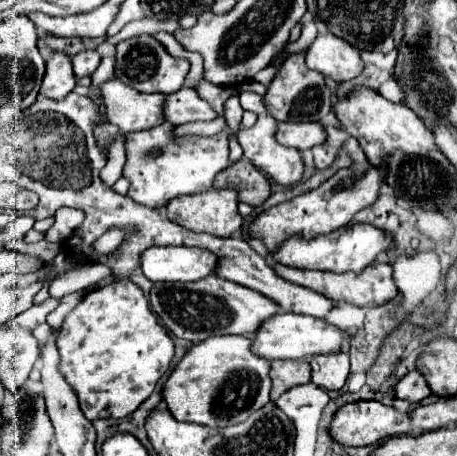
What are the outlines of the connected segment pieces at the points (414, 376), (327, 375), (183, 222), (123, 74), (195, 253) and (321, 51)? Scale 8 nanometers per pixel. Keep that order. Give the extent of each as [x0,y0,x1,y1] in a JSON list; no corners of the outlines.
[[394,370,432,404],[310,352,348,390],[166,190,242,238],[116,34,190,94],[140,246,216,282],[306,34,362,82]]

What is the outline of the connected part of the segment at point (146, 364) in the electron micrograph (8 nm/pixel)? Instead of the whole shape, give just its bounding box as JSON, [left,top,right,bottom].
[56,280,174,422]

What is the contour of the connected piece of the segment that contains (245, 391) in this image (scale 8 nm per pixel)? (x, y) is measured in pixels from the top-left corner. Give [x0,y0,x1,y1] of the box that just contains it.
[162,336,270,428]

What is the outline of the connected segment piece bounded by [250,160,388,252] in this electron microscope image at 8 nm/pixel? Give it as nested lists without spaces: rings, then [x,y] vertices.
[[[368,160],[352,166],[350,172],[346,172],[346,168],[342,168],[332,178],[328,178],[322,186],[318,186],[302,196],[296,196],[294,200],[282,202],[278,206],[270,208],[268,212],[262,212],[252,222],[250,232],[252,232],[252,236],[264,240],[268,252],[276,250],[276,246],[282,240],[286,240],[288,236],[294,236],[294,234],[314,238],[318,234],[334,232],[342,226],[348,226],[352,216],[358,210],[376,202],[376,198],[380,196],[380,188],[386,184],[386,176],[388,176],[388,166],[374,168],[374,164],[370,164]]]

